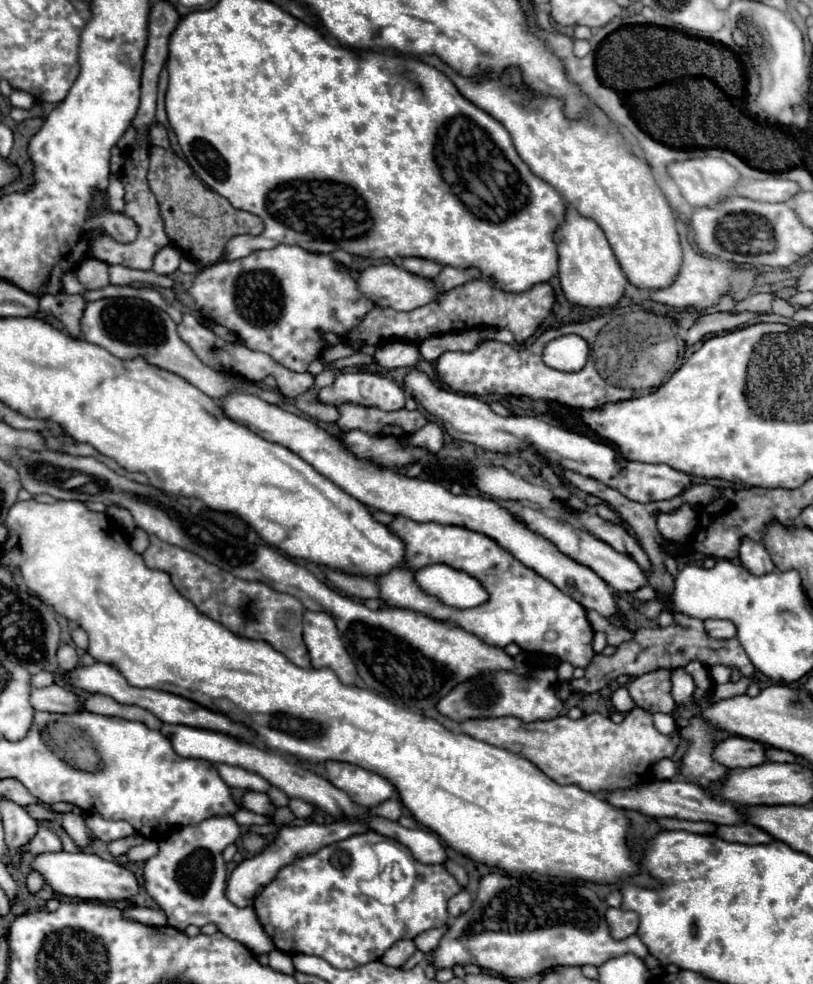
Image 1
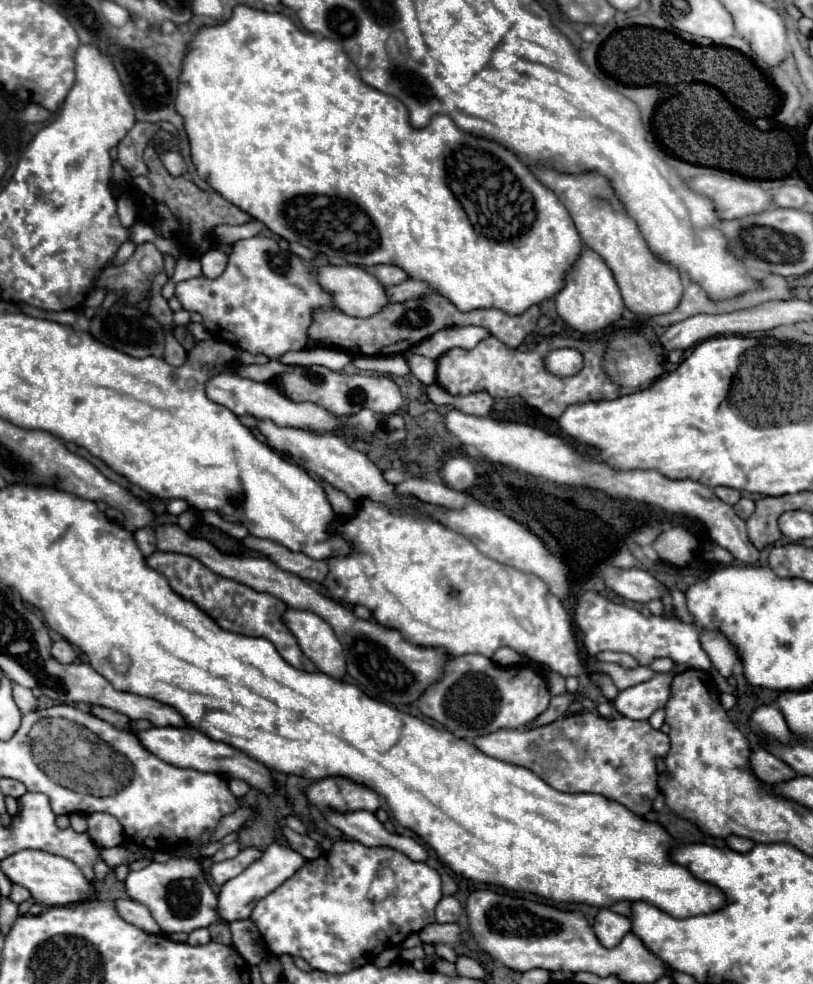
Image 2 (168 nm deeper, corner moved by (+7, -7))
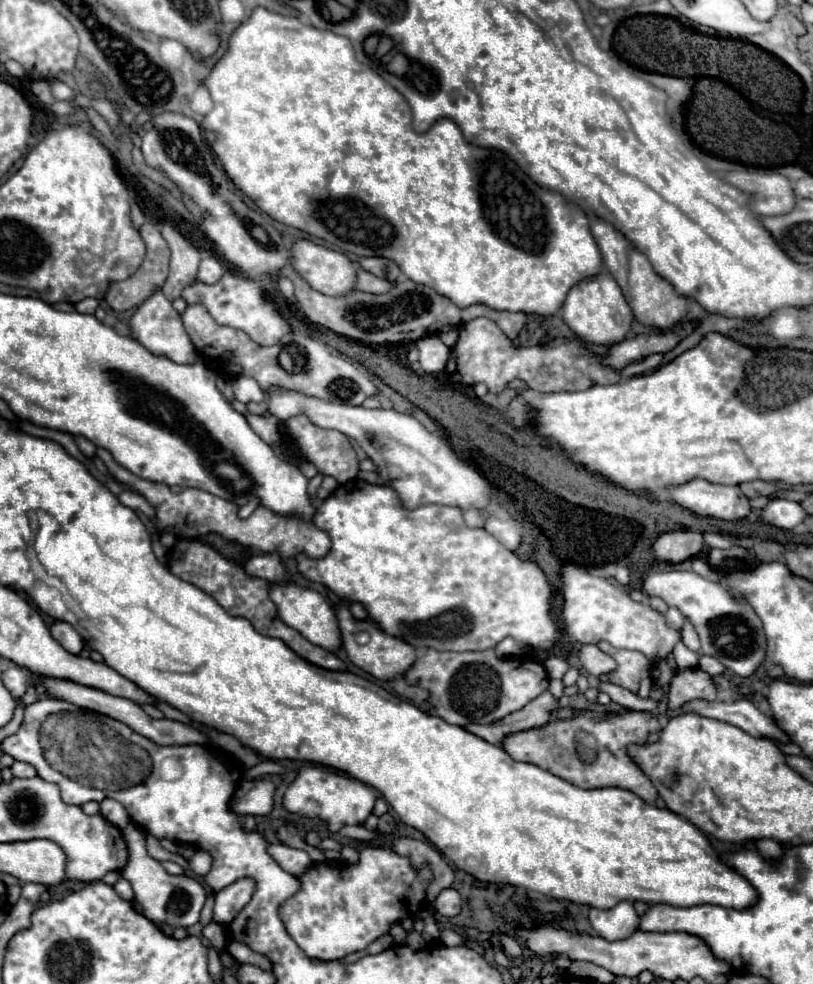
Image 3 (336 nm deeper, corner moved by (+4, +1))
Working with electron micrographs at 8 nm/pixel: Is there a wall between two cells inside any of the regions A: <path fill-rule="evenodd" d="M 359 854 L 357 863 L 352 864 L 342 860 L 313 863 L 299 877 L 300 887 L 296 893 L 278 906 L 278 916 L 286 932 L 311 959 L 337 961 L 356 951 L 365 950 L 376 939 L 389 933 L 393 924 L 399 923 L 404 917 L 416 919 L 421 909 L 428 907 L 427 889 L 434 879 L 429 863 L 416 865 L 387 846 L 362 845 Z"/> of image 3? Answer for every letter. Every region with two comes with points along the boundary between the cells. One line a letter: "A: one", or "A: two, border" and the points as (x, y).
A: one

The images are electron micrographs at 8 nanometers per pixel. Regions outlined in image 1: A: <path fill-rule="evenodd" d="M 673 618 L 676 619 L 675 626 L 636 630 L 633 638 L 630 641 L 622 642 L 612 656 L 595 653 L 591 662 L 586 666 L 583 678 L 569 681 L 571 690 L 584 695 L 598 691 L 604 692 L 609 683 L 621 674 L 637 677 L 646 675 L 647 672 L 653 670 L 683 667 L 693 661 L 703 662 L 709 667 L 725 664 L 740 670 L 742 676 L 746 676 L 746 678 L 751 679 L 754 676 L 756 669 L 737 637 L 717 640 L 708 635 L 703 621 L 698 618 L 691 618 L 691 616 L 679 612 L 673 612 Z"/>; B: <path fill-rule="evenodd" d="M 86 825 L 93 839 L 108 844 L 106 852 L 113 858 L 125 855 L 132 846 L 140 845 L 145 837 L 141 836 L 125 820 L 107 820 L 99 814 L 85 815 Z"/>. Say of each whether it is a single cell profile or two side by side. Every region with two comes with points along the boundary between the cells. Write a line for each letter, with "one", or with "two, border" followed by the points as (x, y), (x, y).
A: one
B: two, border (136, 833), (115, 839), (108, 844)

